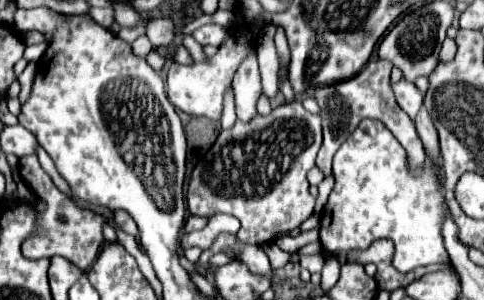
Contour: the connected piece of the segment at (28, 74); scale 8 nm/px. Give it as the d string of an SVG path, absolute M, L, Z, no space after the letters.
M31 61L28 63L24 71L21 73L21 75L18 76L18 81L21 87L18 99L21 104L25 103L25 101L28 99L30 95L35 74L36 63Z

